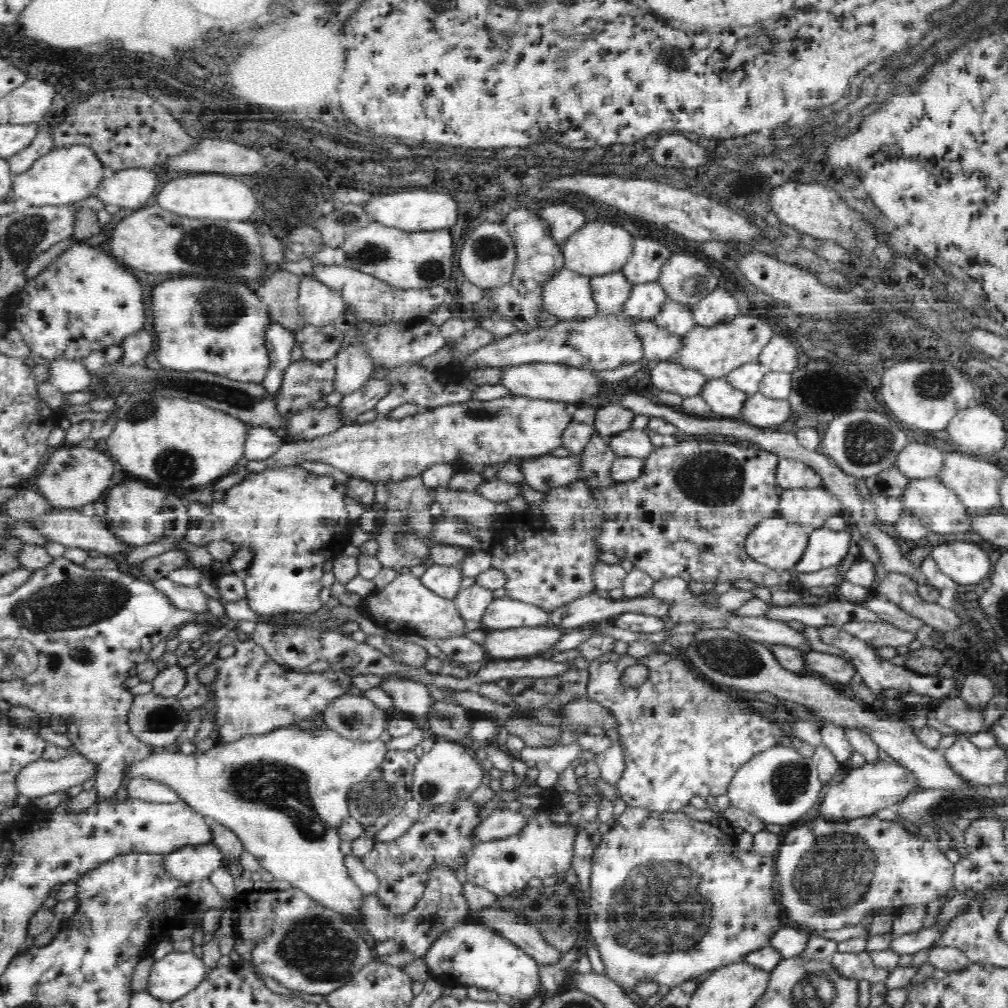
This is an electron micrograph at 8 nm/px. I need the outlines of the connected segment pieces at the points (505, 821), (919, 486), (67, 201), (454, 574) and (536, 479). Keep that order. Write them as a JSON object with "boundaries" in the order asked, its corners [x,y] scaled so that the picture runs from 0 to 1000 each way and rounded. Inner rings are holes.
{"boundaries":[[[[495,803],[490,804],[487,810],[472,821],[470,826],[472,826],[475,836],[483,836],[515,826],[522,816],[522,810],[508,806],[508,804]]],[[[929,473],[902,475],[893,495],[898,500],[901,509],[909,512],[921,526],[929,530],[948,530],[948,528],[963,526],[961,510],[956,499],[943,484]]],[[[69,144],[54,147],[41,155],[26,171],[13,174],[13,190],[18,200],[24,204],[69,205],[81,202],[89,194],[94,194],[103,179],[105,166],[98,160],[95,152],[85,144]]],[[[430,559],[416,573],[429,587],[448,595],[455,587],[458,568],[456,562]]],[[[575,451],[535,452],[516,460],[520,479],[532,485],[535,490],[569,478],[575,472]]]]}

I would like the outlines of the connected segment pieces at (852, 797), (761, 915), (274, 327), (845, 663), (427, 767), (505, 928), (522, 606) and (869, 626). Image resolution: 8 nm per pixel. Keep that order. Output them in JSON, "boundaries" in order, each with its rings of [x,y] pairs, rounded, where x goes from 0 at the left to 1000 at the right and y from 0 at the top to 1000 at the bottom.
{"boundaries":[[[[875,753],[859,755],[851,762],[843,762],[835,775],[817,781],[814,800],[812,803],[813,808],[811,812],[821,816],[845,815],[853,812],[863,812],[869,804],[877,800],[893,798],[912,782],[909,769],[897,763],[891,755],[883,757]]],[[[615,801],[609,813],[608,821],[596,829],[594,838],[587,849],[587,865],[585,867],[585,893],[584,893],[584,927],[593,939],[595,949],[600,958],[601,968],[619,983],[631,984],[631,978],[639,974],[654,977],[662,976],[664,979],[673,979],[682,972],[688,971],[694,966],[709,963],[714,959],[732,954],[748,942],[760,940],[770,927],[771,922],[777,919],[774,897],[770,896],[770,884],[766,881],[766,863],[769,860],[767,849],[758,849],[746,844],[735,843],[732,838],[732,826],[720,828],[712,818],[704,814],[687,813],[679,806],[655,806],[649,808],[643,802]]],[[[270,319],[264,327],[263,343],[269,355],[268,367],[260,383],[269,391],[278,387],[282,375],[282,367],[289,361],[289,349],[294,341],[290,328],[276,320]]],[[[807,645],[798,649],[800,667],[808,667],[817,672],[817,675],[824,675],[834,679],[842,679],[849,670],[850,665],[842,655],[819,647],[809,647]]],[[[432,732],[432,737],[428,744],[420,748],[420,750],[417,750],[413,755],[408,780],[409,791],[410,794],[413,794],[418,800],[447,799],[451,797],[452,794],[462,794],[466,792],[466,789],[474,782],[476,777],[479,776],[479,772],[480,764],[478,764],[478,760],[472,756],[472,749],[468,742],[445,736],[444,734]]],[[[494,893],[470,907],[473,914],[486,920],[500,932],[522,943],[534,956],[549,957],[557,951],[558,944],[544,938],[536,924],[509,905],[497,905]]],[[[501,591],[484,600],[477,621],[481,625],[545,621],[544,615],[540,604]]],[[[845,616],[833,621],[843,630],[863,638],[863,641],[873,644],[875,641],[900,640],[909,634],[909,628],[899,626],[879,616]]]]}

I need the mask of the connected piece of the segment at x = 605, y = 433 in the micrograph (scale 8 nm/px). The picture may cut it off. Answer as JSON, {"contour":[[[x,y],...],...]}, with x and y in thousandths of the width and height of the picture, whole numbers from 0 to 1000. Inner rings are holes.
{"contour":[[[604,400],[592,406],[590,412],[591,430],[598,435],[609,435],[613,431],[619,431],[627,425],[626,421],[630,409],[611,400]]]}

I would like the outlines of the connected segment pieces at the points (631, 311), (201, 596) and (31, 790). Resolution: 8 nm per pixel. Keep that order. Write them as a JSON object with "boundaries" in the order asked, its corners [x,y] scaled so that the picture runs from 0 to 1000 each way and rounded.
{"boundaries":[[[[653,280],[628,282],[617,310],[624,315],[649,317],[662,298],[661,289]]],[[[166,571],[151,577],[152,580],[181,605],[192,606],[192,608],[203,608],[207,606],[204,589],[198,582],[181,581],[173,578]]],[[[71,743],[61,753],[50,755],[40,753],[27,758],[16,770],[17,786],[31,793],[40,792],[49,788],[65,786],[70,780],[80,779],[87,772],[95,770],[95,759],[89,753]]]]}

